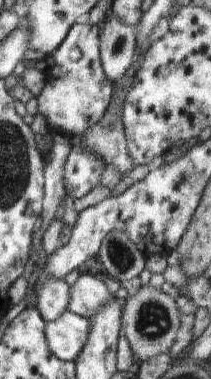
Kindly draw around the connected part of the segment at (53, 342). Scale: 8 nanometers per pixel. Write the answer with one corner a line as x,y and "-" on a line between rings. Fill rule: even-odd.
65,311
57,321
45,322
45,335
51,353
63,362
74,362
84,349
91,323
71,311

